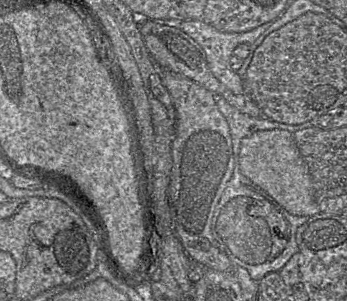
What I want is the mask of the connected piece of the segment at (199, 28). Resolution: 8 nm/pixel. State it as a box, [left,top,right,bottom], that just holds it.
[179,18,272,94]

